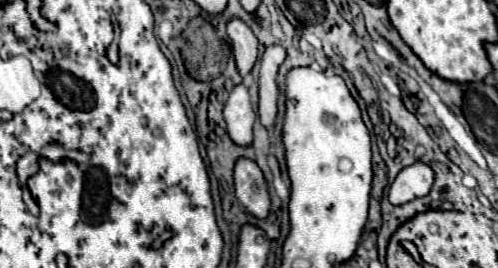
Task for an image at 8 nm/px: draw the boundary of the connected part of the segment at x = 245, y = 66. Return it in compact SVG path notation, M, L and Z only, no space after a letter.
M241 19L227 21L227 35L231 39L237 69L241 75L247 75L257 59L257 37L249 29L249 25Z

